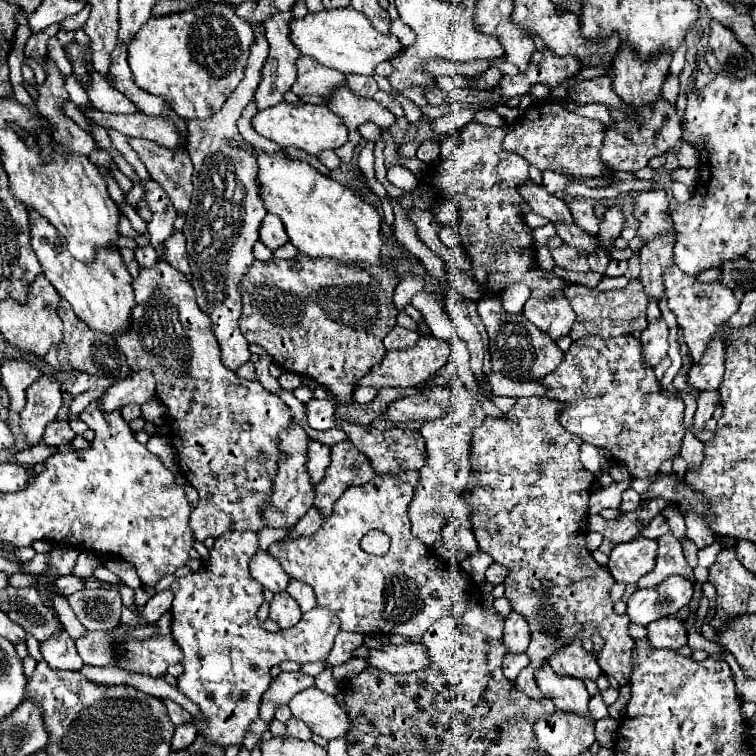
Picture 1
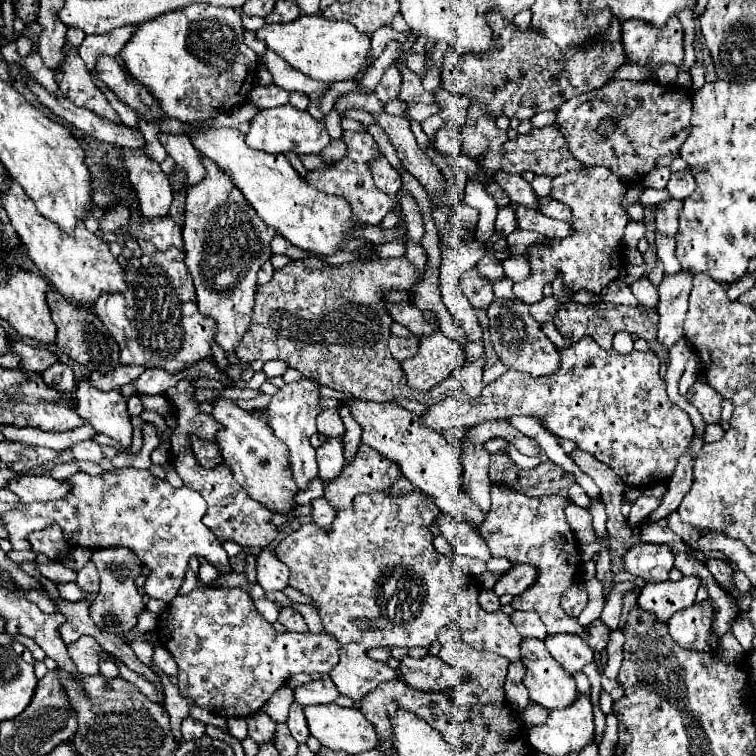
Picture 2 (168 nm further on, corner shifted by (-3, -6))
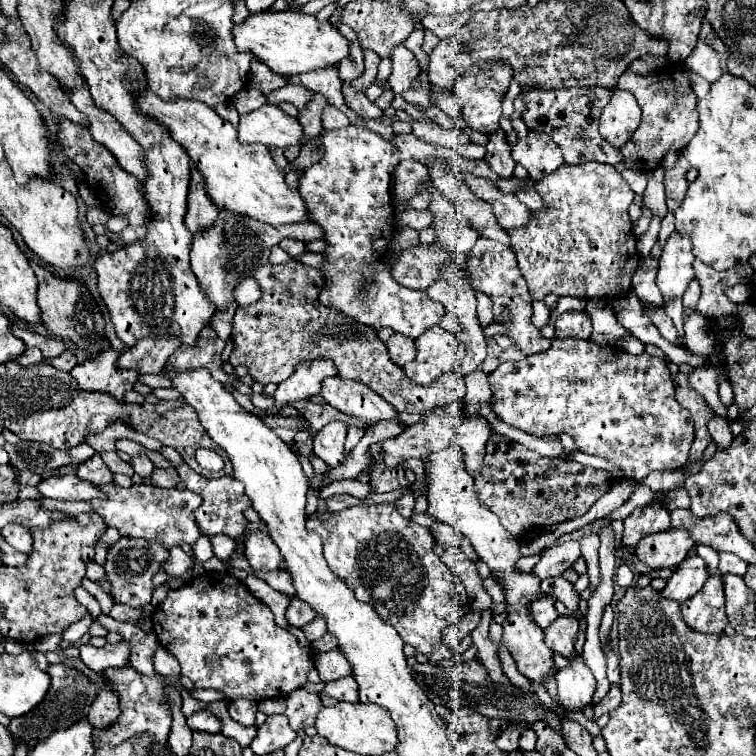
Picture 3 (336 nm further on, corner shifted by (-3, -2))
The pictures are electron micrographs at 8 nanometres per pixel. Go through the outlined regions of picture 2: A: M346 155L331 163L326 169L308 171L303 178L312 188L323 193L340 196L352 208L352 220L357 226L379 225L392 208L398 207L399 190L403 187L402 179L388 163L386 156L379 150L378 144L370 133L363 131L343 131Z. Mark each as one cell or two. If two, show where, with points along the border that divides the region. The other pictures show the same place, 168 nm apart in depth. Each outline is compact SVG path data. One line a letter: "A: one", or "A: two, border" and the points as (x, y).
A: two, border (381, 155), (370, 164), (373, 182), (387, 194), (398, 194)

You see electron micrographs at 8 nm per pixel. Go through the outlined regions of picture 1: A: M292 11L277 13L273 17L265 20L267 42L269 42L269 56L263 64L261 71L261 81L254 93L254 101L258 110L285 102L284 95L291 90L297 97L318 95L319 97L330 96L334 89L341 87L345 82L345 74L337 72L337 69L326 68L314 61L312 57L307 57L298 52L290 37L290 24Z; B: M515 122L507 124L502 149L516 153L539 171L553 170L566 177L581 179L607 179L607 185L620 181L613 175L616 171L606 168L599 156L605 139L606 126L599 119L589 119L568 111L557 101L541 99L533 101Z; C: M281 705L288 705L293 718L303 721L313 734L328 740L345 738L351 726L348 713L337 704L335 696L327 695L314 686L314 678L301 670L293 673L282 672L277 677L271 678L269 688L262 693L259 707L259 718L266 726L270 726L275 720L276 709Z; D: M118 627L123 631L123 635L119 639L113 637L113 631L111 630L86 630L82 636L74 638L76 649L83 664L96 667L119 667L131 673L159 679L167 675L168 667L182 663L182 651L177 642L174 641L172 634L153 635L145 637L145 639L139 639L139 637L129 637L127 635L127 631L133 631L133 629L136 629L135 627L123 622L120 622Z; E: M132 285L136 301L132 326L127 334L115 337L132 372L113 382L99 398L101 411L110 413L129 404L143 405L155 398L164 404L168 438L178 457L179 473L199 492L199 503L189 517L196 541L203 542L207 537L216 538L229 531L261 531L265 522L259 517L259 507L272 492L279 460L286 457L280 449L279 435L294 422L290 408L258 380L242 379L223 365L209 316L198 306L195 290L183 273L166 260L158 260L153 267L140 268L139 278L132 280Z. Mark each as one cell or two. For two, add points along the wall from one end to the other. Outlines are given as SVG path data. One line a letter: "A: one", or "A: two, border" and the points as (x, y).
A: two, border (299, 53), (294, 63), (296, 76), (289, 87), (290, 89)
B: one
C: two, border (313, 686), (300, 690), (288, 704)
D: one
E: two, border (132, 372), (147, 368), (152, 373), (156, 397)

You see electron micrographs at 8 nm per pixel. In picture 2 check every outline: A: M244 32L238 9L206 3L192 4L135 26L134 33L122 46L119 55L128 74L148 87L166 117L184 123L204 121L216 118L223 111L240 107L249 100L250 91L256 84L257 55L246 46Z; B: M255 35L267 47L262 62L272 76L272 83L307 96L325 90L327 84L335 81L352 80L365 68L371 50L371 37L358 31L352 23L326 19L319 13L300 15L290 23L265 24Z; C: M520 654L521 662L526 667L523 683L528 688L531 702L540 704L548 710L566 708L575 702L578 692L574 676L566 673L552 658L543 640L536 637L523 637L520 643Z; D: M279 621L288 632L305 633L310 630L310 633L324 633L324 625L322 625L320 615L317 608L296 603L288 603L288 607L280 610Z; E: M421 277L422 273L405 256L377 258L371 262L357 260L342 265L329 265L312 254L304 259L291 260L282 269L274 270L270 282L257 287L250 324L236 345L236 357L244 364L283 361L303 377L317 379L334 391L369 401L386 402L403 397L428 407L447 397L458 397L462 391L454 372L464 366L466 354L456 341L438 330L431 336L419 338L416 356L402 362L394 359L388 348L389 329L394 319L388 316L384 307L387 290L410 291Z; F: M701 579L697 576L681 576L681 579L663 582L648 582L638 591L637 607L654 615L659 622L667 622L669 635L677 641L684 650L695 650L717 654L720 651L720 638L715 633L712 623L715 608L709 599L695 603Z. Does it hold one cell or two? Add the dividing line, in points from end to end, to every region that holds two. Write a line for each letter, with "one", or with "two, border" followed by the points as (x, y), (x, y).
A: one
B: two, border (267, 49), (273, 50), (285, 62), (309, 77), (327, 83)
C: one
D: two, border (288, 607), (295, 608), (303, 616), (305, 625), (309, 629)
E: two, border (401, 362), (400, 367), (406, 383), (414, 389), (429, 390), (446, 376), (453, 375)
F: two, border (695, 604), (678, 610), (667, 622)

